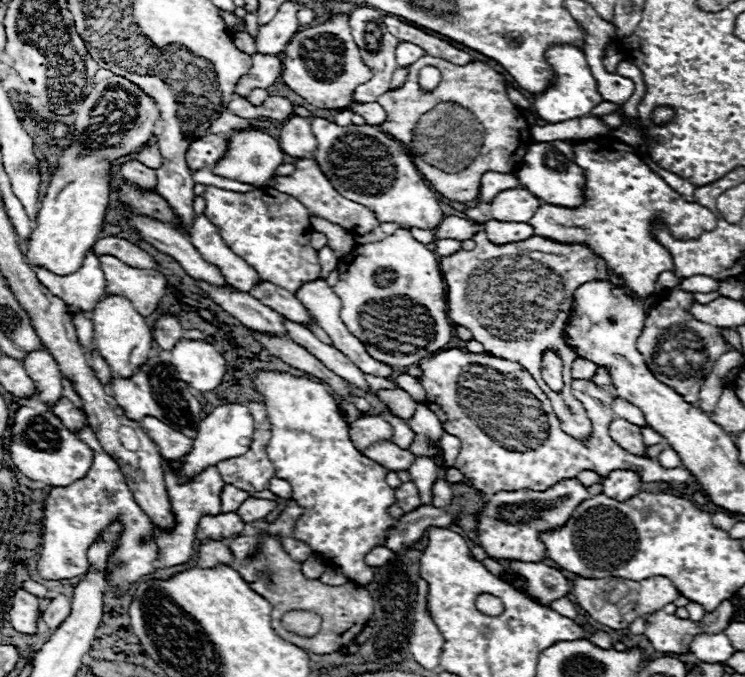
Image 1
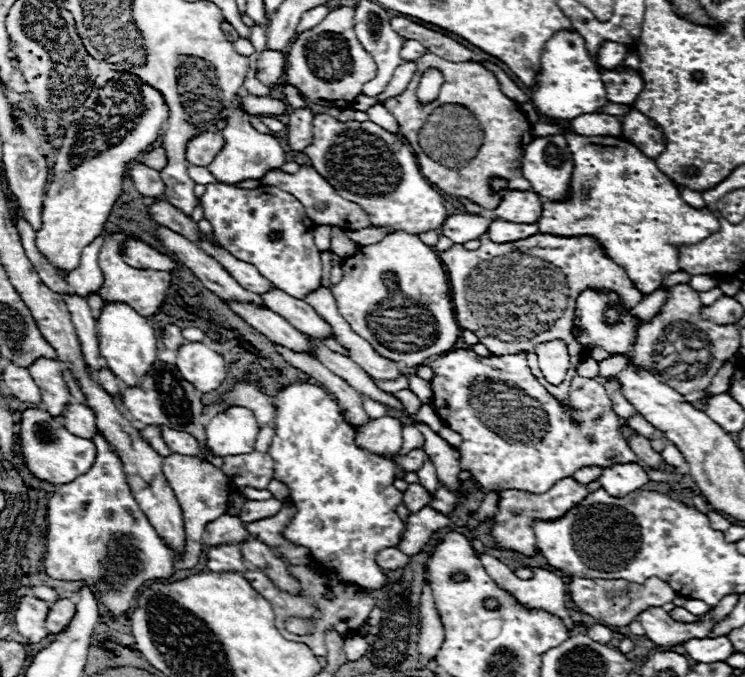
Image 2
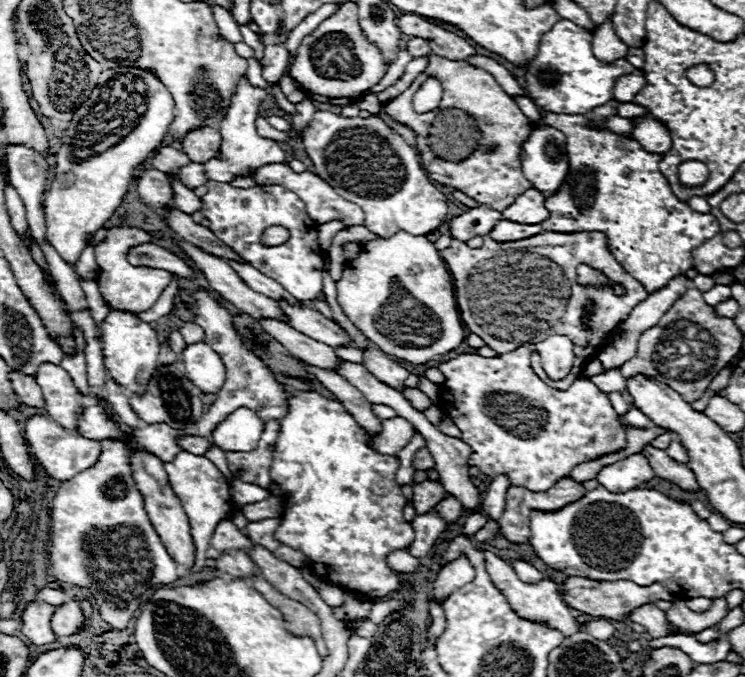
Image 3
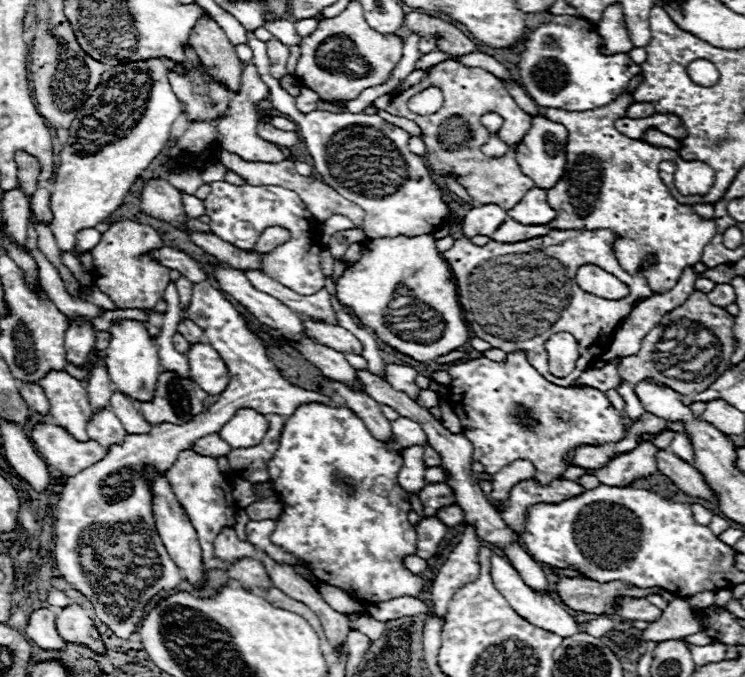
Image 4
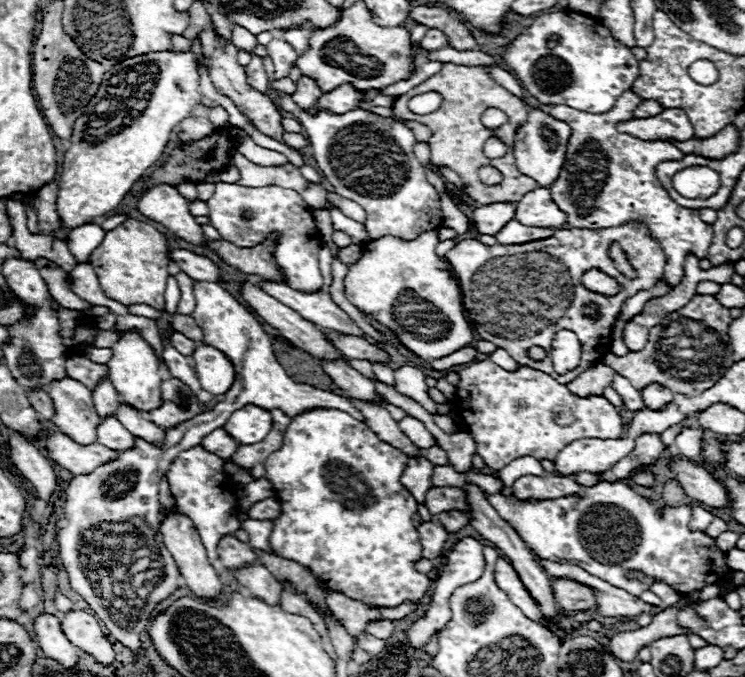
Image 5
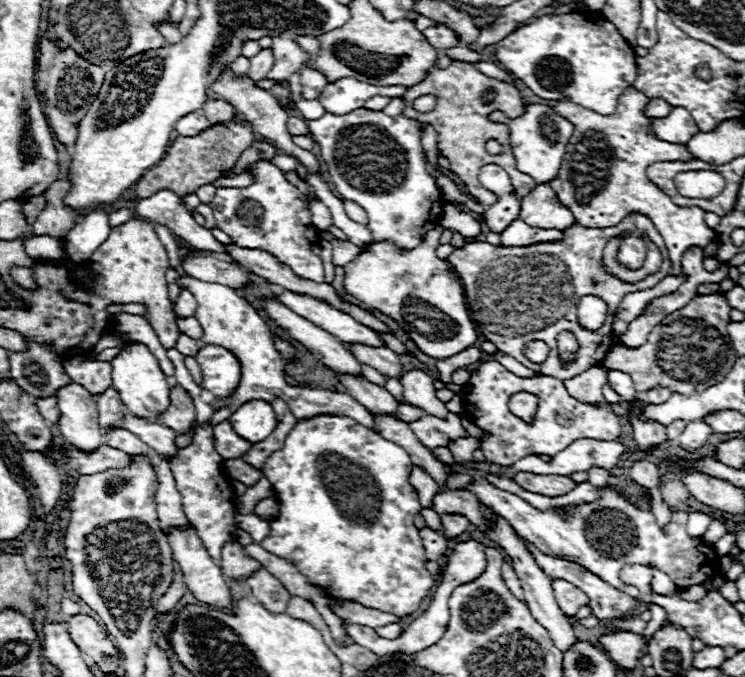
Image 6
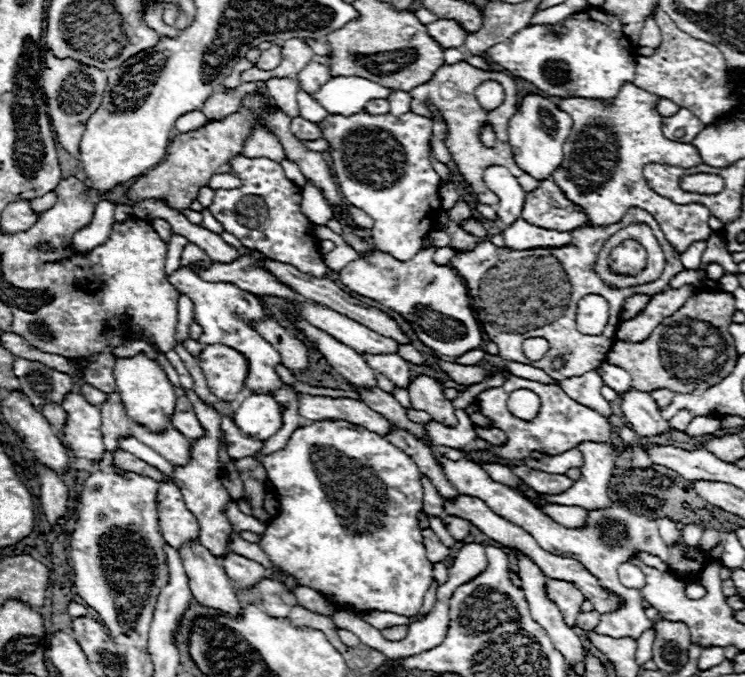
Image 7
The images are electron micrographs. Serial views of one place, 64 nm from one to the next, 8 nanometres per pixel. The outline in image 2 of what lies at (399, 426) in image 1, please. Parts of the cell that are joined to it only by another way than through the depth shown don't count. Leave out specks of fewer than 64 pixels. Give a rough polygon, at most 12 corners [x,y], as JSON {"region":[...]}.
{"region":[[413,425],[402,428],[402,452],[422,448],[424,438]]}

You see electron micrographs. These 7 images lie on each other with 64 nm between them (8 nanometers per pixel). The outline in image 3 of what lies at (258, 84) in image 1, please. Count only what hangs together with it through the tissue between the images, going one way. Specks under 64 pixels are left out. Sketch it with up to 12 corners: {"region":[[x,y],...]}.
{"region":[[268,44],[262,60],[266,82],[288,72],[288,50]]}

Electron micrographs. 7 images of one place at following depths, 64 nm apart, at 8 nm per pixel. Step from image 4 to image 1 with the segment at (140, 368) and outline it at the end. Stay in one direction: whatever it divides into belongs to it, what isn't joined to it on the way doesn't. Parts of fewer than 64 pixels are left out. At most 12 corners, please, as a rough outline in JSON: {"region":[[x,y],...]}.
{"region":[[126,298],[92,310],[96,350],[116,376],[150,358],[152,328]]}

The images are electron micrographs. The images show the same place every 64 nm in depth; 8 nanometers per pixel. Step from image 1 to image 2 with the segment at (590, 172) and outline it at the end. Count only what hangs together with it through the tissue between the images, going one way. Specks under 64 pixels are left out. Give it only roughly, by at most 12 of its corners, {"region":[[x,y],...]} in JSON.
{"region":[[566,132],[566,200],[546,234],[596,236],[642,294],[718,232],[656,160]]}

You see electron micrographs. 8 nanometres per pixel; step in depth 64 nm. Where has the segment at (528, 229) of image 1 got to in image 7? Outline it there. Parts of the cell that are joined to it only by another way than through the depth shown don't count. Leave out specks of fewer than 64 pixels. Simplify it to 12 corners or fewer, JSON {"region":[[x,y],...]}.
{"region":[[516,220],[504,232],[512,250],[562,248],[570,232]]}

